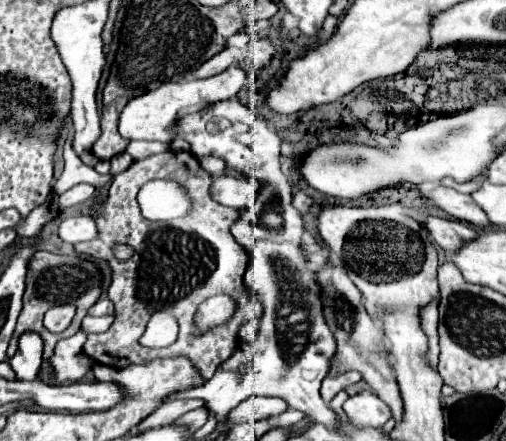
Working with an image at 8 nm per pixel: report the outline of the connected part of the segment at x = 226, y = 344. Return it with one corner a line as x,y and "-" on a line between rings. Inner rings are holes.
166,151
166,153
160,153
160,155
146,157
142,161
134,161
126,171
118,173
112,179
108,197
102,205
98,205
94,209
84,207
86,215
96,217
98,237
92,239
92,241
86,241
86,243
78,243
76,251
78,253
84,251
88,255
106,259
110,263
114,275
112,275
112,283
108,287
108,297
116,305
116,325
110,325
110,329
104,331
104,333
108,333
108,339
102,339
102,335
88,335
86,343
82,345
82,351
88,357
92,357
98,363
110,365
110,367
124,367
128,363
118,363
118,359
128,359
130,363
146,363
146,361
152,361
156,357
172,357
172,355
178,355
178,353
186,353
194,361
194,365
198,365
200,373
210,379
214,375
216,367
220,363
224,363
234,353
234,349
238,345
236,341
239,340
240,327
246,321
252,321
252,319
260,317
260,309
258,309
256,301
250,297
250,291
246,289
246,283
244,283
244,275
246,275
246,269
250,265
250,255
246,253
246,249
230,233
230,225
238,221
240,213
234,211
234,209
222,207
220,203
216,203
212,199
212,195
210,195
212,179
214,179
214,175
204,171
202,165
198,163
198,159
192,153
-
150,179
176,179
178,183
182,183
188,189
190,197
192,197
192,213
184,219
166,221
166,223
158,223
158,221
154,223
154,221
144,219
142,213
140,213
140,207
138,207
136,195
138,195
140,187
-
116,243
130,245
134,249
134,255
128,261
118,261
114,257
114,251
112,251
112,247
-
210,293
228,293
238,303
238,309
236,309
236,313
229,319
228,323
224,323
224,325
208,331
204,337
196,339
196,337
192,337
192,317
194,317
198,305
210,297
-
162,307
168,307
172,311
172,315
176,317
176,321
180,325
178,339
172,345
164,347
164,349
148,349
148,347
138,345
138,337
144,333
146,323
150,321
150,315
156,309
162,309

